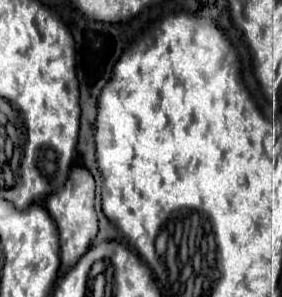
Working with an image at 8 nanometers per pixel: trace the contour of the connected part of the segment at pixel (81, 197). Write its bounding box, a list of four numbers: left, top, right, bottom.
[46,167,98,269]

